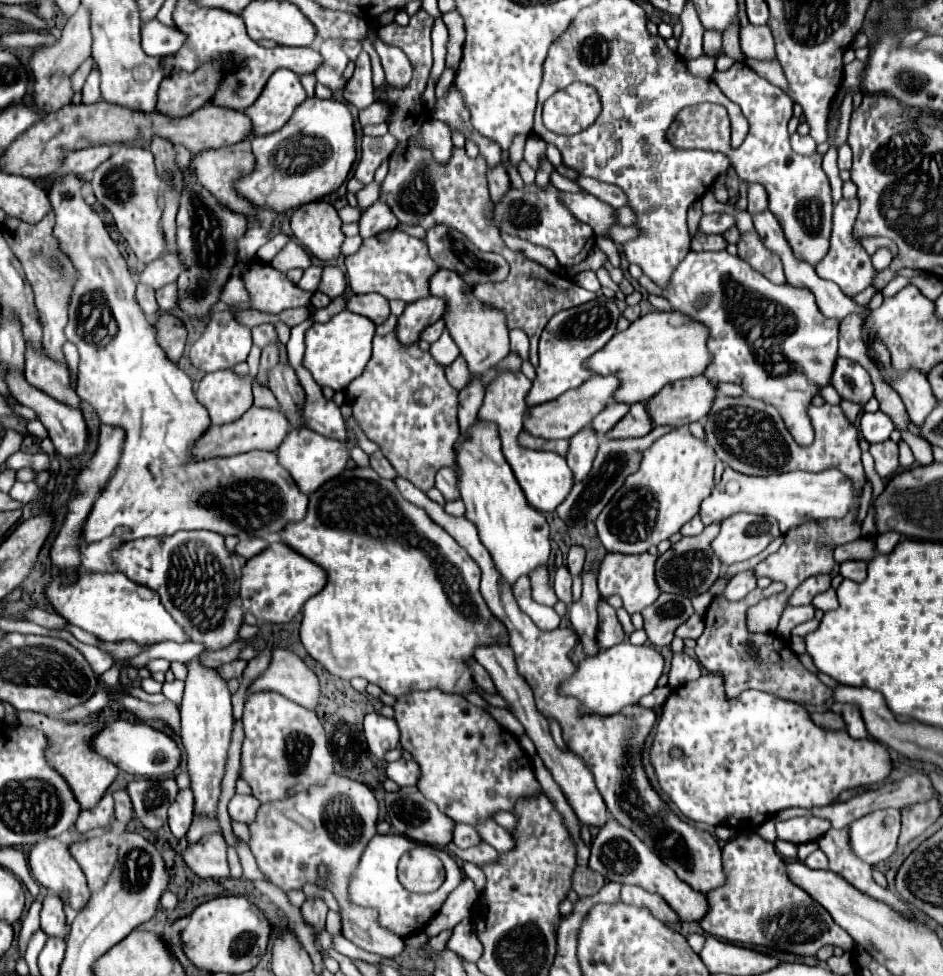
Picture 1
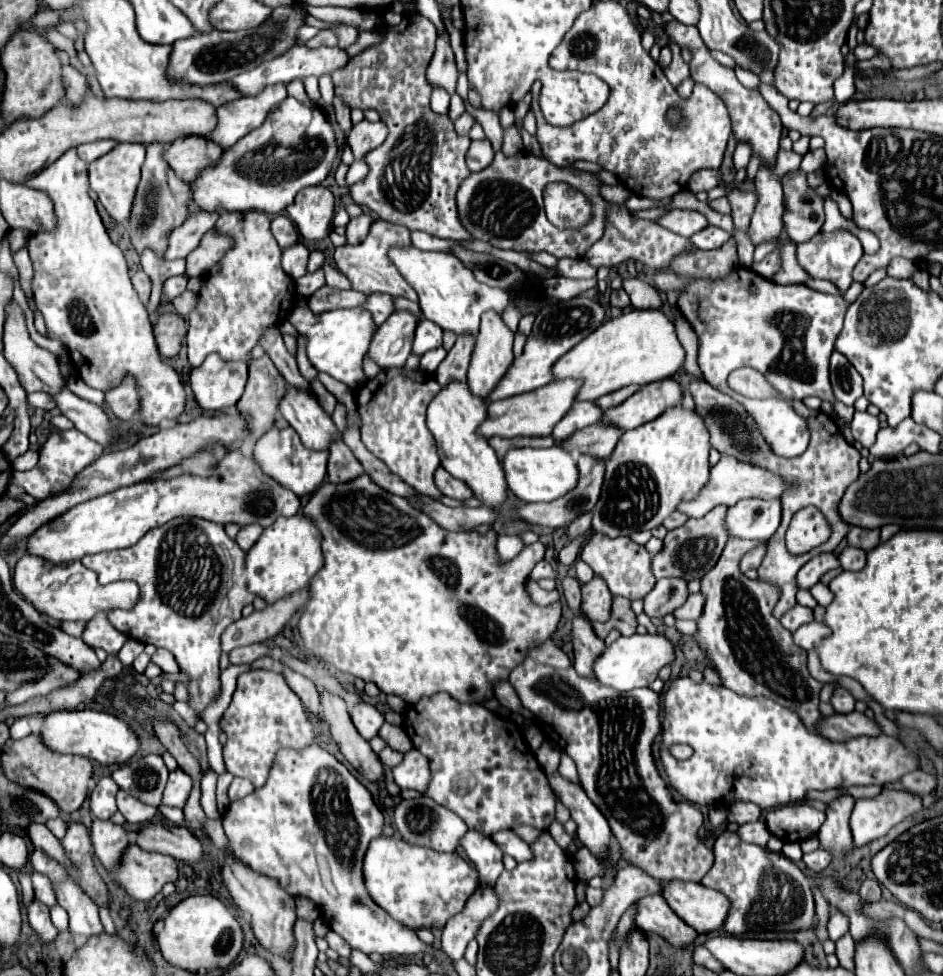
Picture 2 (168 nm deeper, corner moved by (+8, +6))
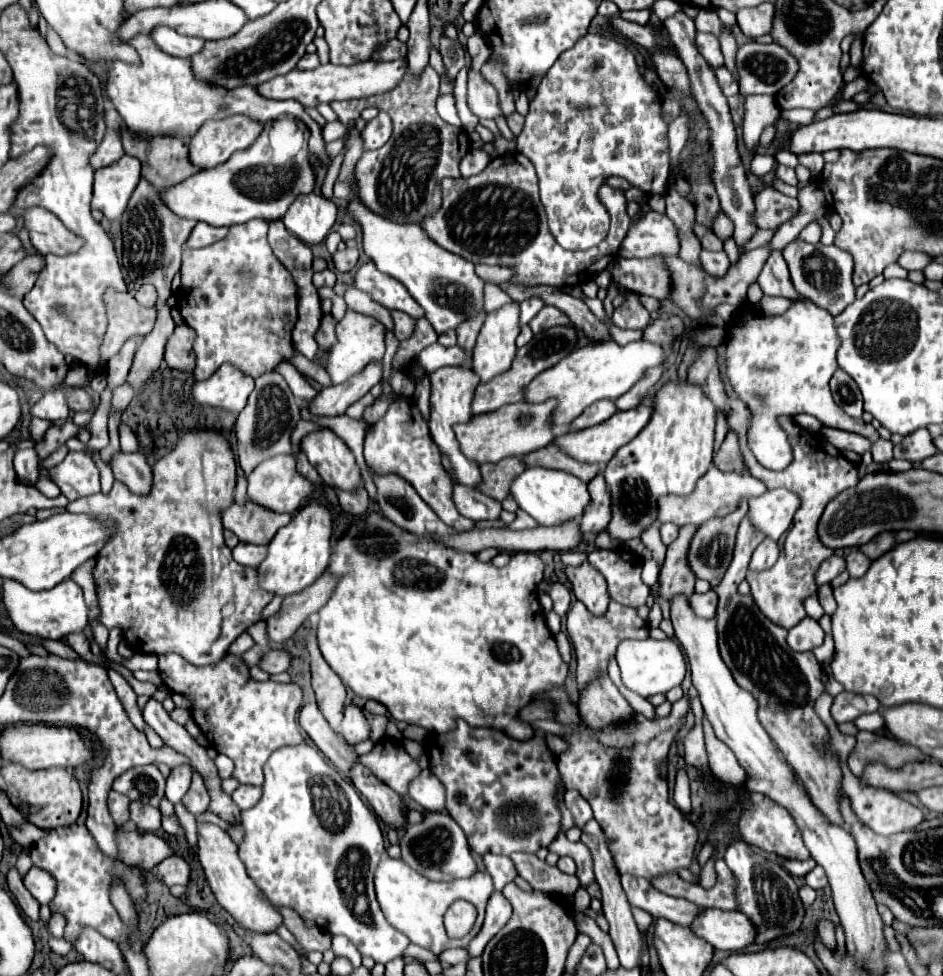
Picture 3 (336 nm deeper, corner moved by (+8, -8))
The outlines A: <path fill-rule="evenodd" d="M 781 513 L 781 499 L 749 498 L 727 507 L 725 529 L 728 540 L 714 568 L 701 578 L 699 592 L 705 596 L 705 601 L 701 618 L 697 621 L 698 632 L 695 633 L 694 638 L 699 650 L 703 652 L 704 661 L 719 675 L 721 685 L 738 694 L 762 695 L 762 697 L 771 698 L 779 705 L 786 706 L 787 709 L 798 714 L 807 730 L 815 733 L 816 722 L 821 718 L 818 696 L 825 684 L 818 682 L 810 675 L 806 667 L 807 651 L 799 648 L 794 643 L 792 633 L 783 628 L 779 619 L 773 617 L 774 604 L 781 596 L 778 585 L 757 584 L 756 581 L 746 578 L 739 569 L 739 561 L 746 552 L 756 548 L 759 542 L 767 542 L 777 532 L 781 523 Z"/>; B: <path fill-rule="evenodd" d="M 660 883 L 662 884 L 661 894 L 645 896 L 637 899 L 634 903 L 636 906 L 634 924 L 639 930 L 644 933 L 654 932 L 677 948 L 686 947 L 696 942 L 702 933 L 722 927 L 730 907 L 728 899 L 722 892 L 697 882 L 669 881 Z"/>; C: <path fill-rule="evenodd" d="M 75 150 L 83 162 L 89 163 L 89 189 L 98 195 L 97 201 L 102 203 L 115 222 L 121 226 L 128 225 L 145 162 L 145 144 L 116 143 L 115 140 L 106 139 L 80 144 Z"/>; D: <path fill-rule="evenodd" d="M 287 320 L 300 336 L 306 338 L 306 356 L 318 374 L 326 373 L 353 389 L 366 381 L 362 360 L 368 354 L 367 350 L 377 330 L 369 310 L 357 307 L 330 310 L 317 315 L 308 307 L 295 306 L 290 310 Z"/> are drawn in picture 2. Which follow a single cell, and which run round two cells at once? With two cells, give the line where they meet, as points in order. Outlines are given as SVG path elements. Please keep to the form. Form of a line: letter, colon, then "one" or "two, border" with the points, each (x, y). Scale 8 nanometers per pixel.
A: two, border (728, 537), (744, 539), (759, 541)
B: two, border (661, 894), (665, 902), (700, 935)
C: two, border (117, 143), (107, 152), (89, 163)
D: one

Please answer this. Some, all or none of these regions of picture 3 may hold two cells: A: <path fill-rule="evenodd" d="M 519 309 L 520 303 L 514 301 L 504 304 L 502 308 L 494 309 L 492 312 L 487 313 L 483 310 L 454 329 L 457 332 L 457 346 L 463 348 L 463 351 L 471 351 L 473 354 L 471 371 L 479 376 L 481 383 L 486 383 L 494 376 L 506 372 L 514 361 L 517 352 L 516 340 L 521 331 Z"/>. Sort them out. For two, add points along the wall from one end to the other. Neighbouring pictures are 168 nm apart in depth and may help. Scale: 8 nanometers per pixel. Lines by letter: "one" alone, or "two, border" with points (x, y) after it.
A: two, border (487, 313), (479, 328), (472, 351)

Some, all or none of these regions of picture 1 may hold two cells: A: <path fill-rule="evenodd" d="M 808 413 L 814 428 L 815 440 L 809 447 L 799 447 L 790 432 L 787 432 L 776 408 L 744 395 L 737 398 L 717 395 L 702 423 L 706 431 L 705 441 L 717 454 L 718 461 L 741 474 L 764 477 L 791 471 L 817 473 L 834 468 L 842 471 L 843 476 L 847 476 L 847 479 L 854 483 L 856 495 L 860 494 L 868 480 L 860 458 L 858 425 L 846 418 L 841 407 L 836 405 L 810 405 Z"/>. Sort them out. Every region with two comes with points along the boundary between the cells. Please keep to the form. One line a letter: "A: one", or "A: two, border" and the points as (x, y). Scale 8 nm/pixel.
A: one

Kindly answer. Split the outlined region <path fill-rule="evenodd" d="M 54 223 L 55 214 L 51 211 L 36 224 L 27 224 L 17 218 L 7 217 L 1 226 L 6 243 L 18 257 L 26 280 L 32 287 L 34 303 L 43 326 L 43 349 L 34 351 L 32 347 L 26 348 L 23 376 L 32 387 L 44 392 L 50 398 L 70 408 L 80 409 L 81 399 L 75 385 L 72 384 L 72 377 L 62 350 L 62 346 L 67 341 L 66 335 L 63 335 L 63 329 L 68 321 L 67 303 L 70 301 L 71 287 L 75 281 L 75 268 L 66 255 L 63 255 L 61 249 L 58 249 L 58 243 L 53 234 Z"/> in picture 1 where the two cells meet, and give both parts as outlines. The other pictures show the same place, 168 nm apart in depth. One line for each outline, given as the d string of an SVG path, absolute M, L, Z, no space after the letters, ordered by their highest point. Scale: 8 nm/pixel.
M51 211L36 224L27 224L17 218L7 217L1 226L6 243L18 257L26 280L32 287L34 303L43 326L43 349L50 360L66 365L62 346L67 339L66 335L63 335L63 329L68 321L67 303L70 301L71 287L75 281L75 268L61 249L58 249L53 234L54 223L55 214Z
M32 347L25 350L26 380L32 387L44 392L50 398L80 409L81 399L66 365L50 360L45 349L34 351Z

